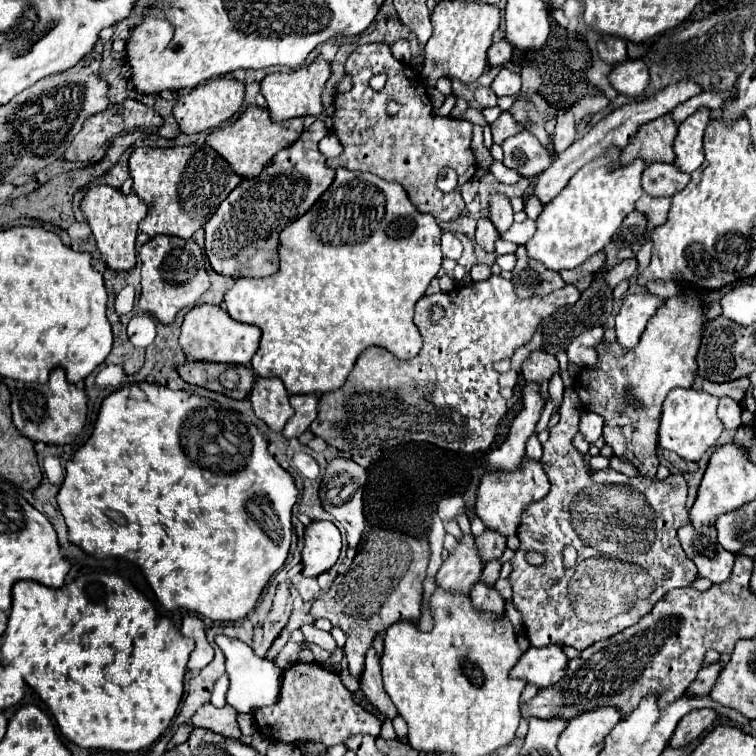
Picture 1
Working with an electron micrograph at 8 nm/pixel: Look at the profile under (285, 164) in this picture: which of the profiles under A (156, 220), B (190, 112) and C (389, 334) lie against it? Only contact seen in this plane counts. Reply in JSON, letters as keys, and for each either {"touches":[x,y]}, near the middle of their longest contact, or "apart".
{"A":{"touches":[220,203]},"B":"apart","C":{"touches":[282,230]}}

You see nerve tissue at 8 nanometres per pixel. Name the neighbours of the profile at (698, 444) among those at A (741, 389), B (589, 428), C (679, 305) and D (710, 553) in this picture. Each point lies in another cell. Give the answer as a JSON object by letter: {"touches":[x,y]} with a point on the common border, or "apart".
{"A":{"touches":[708,392]},"B":"apart","C":{"touches":[662,404]},"D":"apart"}

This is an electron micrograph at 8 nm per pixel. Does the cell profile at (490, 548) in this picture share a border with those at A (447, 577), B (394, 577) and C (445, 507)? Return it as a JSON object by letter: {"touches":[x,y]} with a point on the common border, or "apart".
{"A":{"touches":[478,550]},"B":"apart","C":"apart"}

